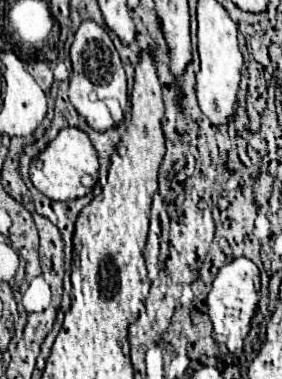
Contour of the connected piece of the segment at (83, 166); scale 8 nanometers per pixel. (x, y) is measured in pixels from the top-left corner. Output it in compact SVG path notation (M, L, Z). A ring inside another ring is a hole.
M80 128L60 130L58 136L46 146L46 150L40 152L38 158L32 160L30 178L32 178L34 188L50 200L68 202L68 200L82 198L88 192L88 188L94 186L95 180L98 180L98 156L96 156L96 150L92 148L92 142L88 140L88 134L82 132Z

